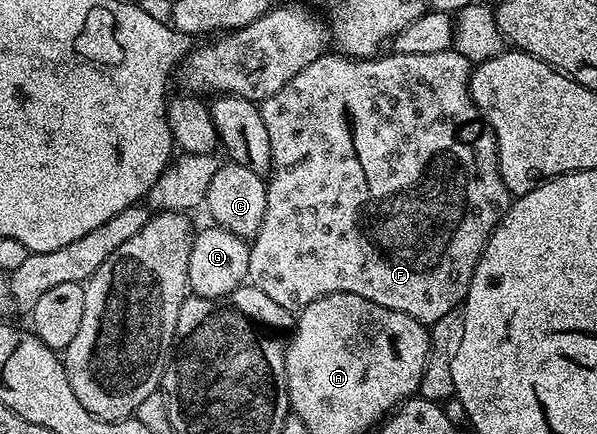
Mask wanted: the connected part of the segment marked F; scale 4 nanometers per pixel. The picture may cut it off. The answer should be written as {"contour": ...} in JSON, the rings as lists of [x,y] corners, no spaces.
{"contour":[[[452,48],[435,51],[431,55],[403,55],[386,52],[384,55],[358,59],[329,51],[315,63],[307,63],[295,79],[275,91],[266,101],[260,102],[263,123],[267,126],[267,139],[271,139],[273,167],[267,179],[267,207],[263,223],[249,247],[248,280],[263,295],[268,295],[291,311],[300,311],[315,299],[332,293],[363,295],[379,307],[403,311],[419,324],[431,327],[443,315],[454,312],[464,302],[475,275],[481,253],[495,227],[504,219],[511,204],[511,194],[503,183],[497,162],[497,140],[488,121],[481,116],[469,90],[471,63]]]}

